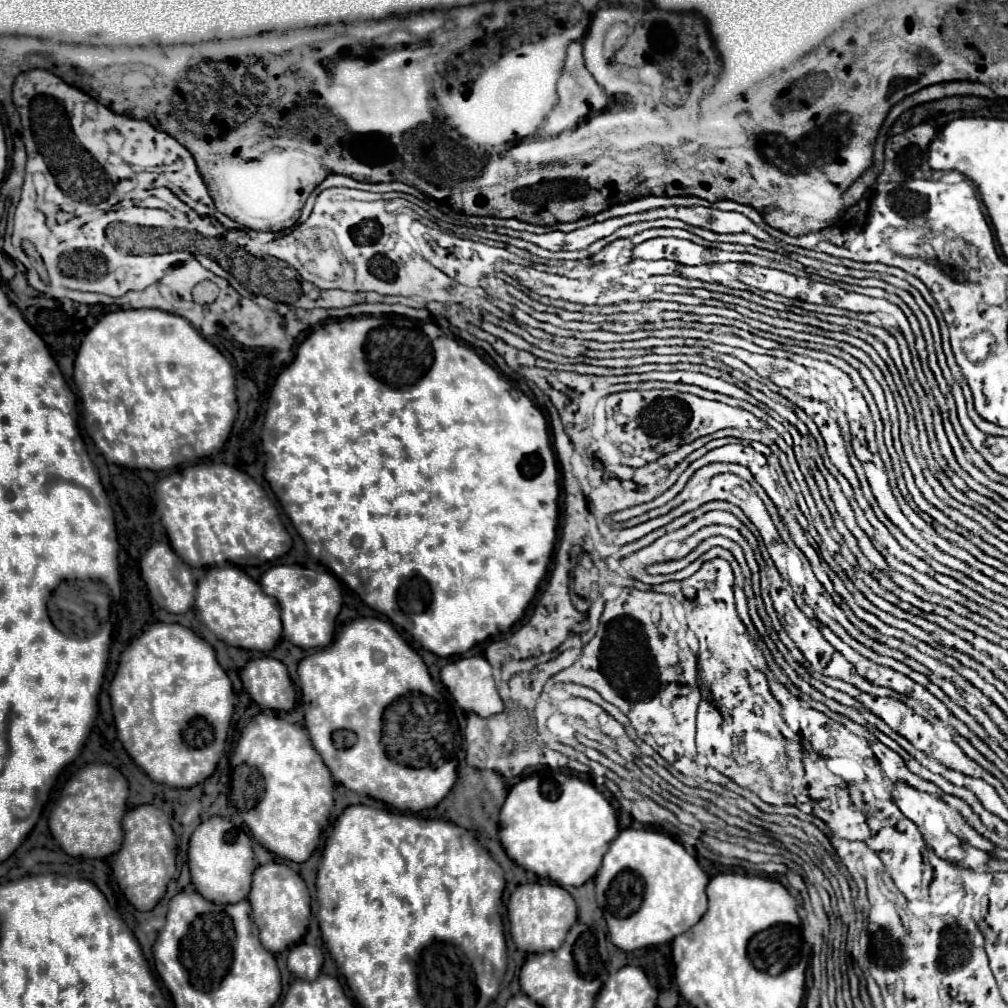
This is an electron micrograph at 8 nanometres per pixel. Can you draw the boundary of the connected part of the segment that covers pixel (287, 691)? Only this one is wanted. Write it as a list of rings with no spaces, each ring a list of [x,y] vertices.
[[[272,657],[250,659],[240,671],[240,679],[250,697],[274,711],[290,711],[296,703],[296,691],[288,677],[286,665]]]

